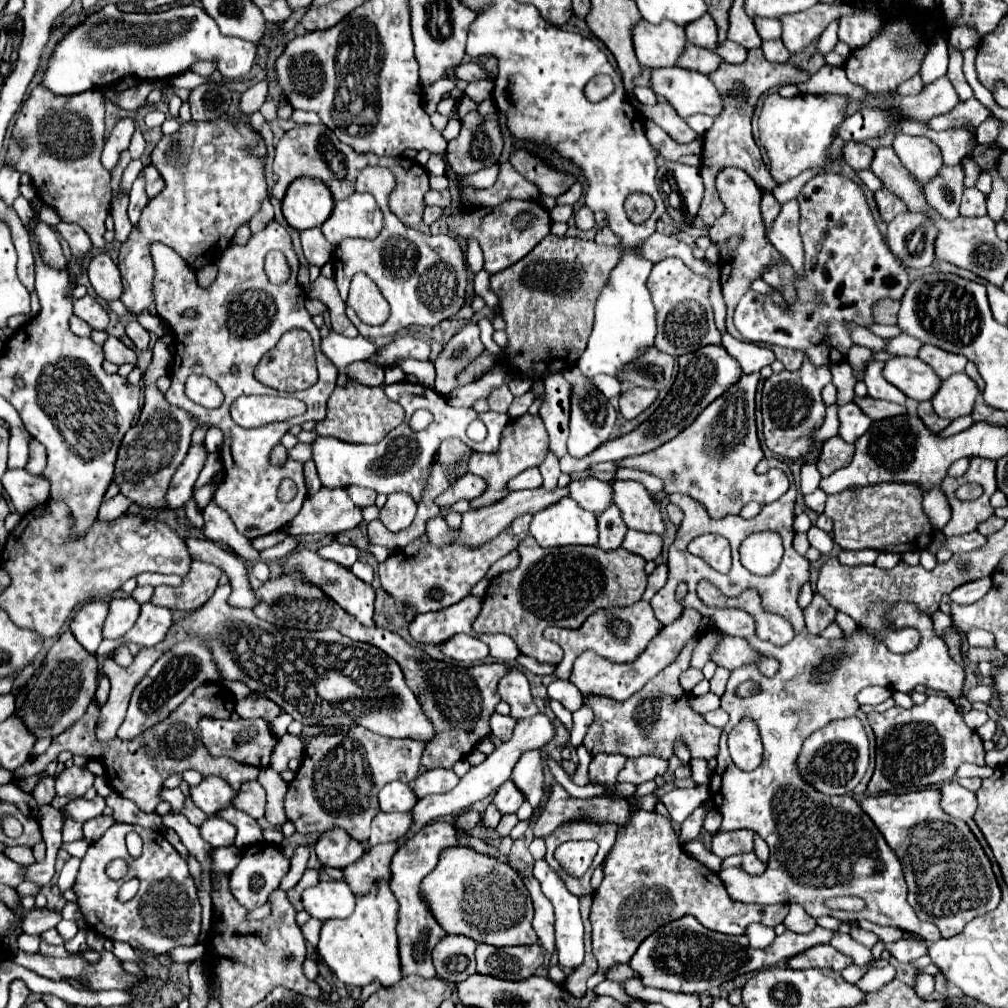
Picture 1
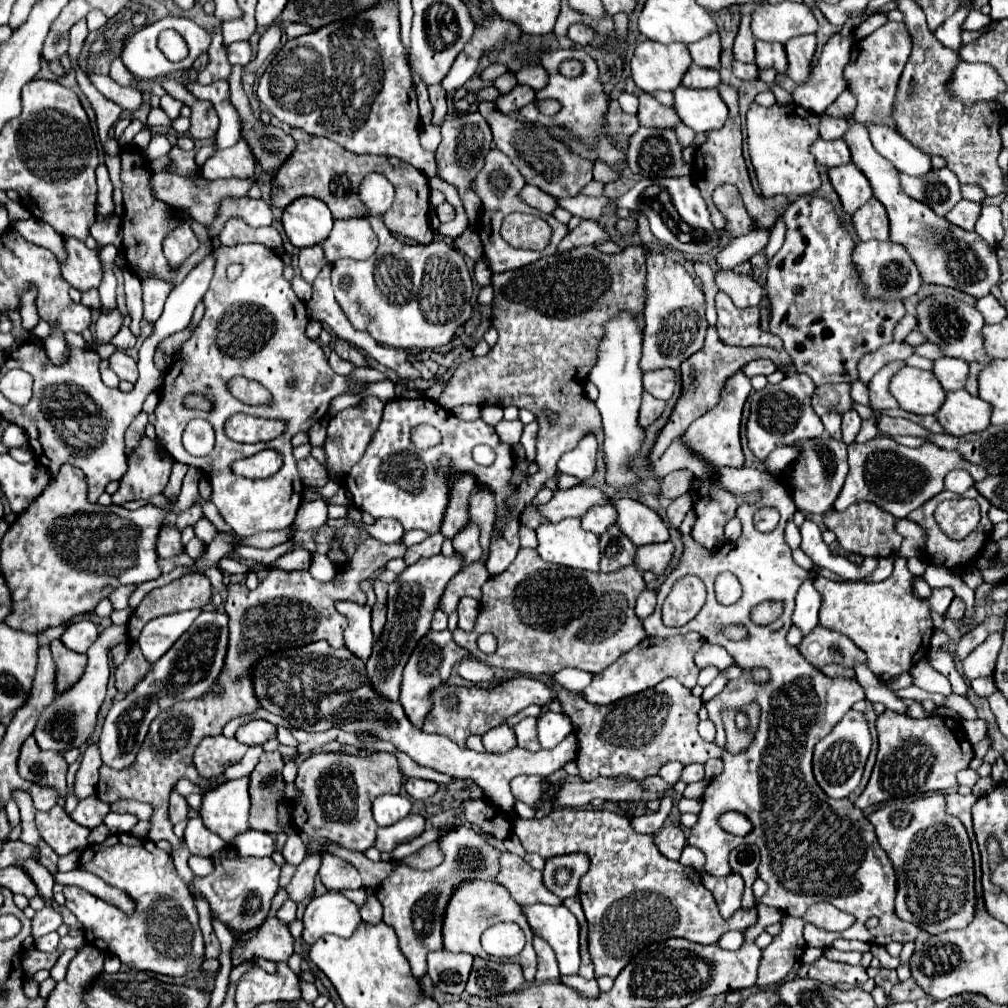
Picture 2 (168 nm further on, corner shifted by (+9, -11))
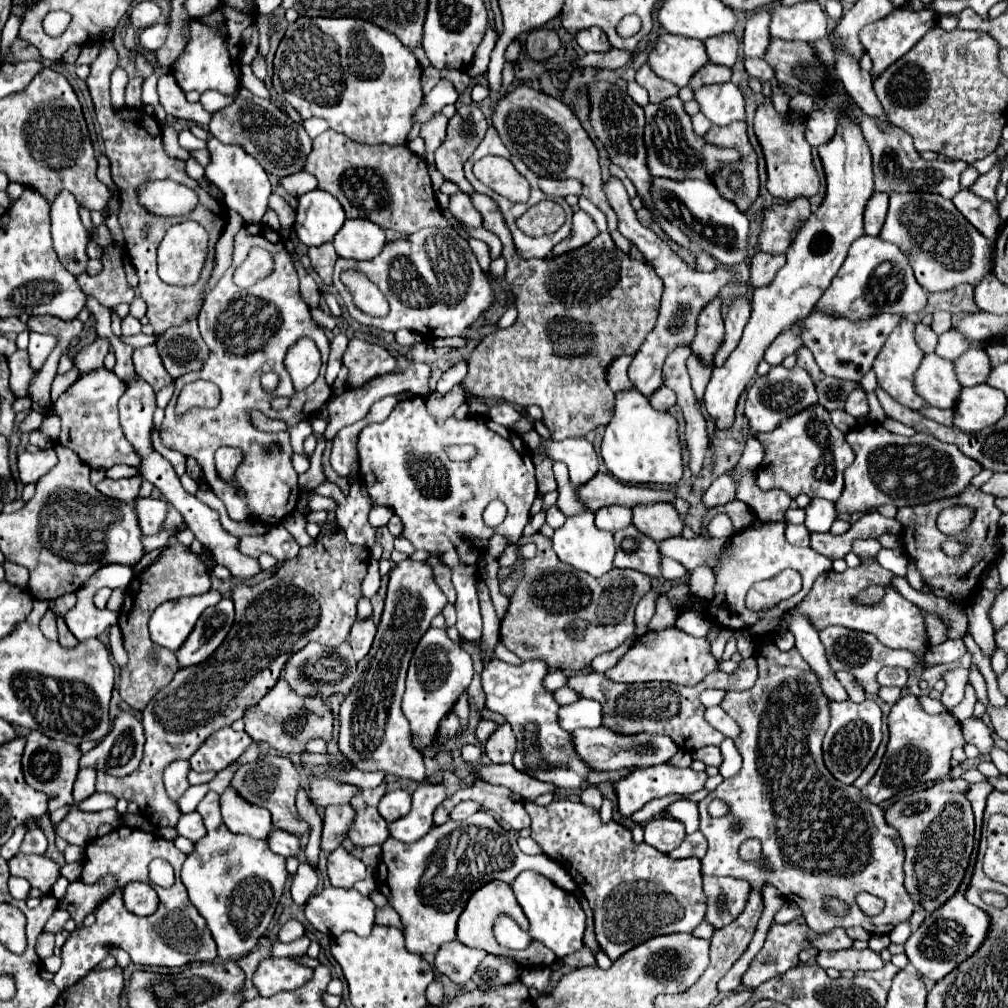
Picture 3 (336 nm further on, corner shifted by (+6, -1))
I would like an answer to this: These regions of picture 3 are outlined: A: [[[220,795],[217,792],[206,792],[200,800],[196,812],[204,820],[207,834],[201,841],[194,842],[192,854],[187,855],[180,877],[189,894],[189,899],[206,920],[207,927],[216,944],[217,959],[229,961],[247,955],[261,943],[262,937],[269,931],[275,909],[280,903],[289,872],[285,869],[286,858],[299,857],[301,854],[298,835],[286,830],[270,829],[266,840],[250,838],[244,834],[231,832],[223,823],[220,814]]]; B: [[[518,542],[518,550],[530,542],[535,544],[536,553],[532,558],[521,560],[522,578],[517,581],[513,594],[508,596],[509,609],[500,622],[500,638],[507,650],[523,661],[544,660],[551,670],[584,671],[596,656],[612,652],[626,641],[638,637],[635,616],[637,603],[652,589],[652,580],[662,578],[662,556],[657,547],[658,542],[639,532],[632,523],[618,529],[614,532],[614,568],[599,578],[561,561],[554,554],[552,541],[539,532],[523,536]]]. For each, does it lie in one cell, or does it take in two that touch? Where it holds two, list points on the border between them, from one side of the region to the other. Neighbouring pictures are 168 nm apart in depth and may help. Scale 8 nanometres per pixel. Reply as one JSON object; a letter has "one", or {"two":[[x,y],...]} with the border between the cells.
{"A":{"two":[[266,840],[268,847],[285,859]]},"B":{"two":[[614,567],[637,569],[652,579]]}}

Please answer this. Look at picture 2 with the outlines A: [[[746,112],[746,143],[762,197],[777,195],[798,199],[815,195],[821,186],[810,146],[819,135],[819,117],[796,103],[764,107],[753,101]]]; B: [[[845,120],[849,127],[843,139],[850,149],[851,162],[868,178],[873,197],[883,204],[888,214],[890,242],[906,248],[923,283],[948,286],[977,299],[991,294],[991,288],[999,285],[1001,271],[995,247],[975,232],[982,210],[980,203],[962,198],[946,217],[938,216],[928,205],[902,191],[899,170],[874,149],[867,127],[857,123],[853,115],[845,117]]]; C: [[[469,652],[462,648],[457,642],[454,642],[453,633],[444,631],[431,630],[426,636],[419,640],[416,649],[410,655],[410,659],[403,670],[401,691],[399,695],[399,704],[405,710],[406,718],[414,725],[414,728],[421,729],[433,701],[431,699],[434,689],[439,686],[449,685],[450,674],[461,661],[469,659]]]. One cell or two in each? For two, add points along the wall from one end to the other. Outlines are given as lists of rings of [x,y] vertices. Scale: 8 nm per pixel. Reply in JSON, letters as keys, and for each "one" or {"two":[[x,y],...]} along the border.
{"A":"one","B":{"two":[[945,219],[968,231],[974,231]]},"C":"one"}

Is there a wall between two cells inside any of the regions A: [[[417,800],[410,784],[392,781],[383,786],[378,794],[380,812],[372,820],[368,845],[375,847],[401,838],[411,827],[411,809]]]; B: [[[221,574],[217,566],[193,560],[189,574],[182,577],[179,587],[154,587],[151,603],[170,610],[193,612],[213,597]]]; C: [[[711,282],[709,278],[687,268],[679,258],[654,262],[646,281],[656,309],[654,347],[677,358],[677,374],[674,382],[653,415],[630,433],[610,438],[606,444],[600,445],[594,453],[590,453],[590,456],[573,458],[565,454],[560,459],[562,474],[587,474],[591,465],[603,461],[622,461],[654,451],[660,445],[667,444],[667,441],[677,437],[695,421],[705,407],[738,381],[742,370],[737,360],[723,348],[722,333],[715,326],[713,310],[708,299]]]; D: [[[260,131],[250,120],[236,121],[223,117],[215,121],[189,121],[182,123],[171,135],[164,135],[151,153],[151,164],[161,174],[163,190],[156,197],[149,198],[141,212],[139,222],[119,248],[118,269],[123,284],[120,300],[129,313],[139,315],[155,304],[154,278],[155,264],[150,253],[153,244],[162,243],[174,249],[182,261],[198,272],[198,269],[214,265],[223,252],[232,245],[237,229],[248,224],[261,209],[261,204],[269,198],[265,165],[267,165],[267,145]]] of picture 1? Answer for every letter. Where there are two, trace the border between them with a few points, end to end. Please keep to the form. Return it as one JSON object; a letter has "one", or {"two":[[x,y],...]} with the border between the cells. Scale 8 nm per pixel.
{"A":{"two":[[380,811],[395,811],[410,812]]},"B":"one","C":{"two":[[721,346],[706,344],[692,352],[681,354],[677,358]]},"D":"one"}

